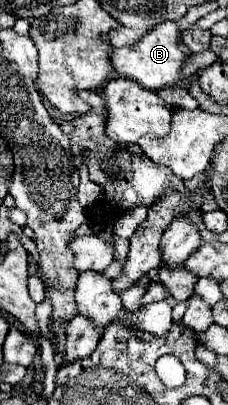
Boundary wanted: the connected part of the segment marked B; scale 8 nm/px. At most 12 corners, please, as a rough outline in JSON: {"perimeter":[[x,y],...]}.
{"perimeter":[[177,22],[111,54],[147,90],[181,86],[187,54]]}

